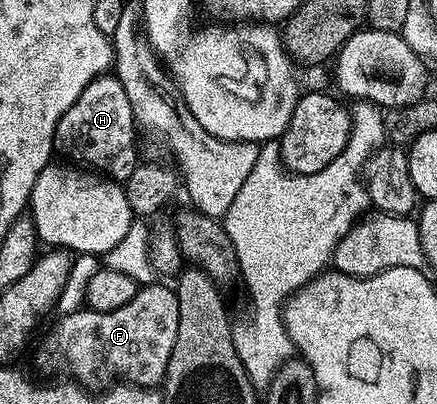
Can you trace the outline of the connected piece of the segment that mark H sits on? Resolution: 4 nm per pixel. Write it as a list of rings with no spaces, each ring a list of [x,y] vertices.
[[[102,74],[85,87],[63,118],[59,118],[53,135],[53,147],[58,157],[104,174],[111,180],[123,182],[131,178],[139,163],[137,152],[133,149],[133,128],[133,111],[131,102],[127,102],[123,82],[119,82],[116,75]]]

